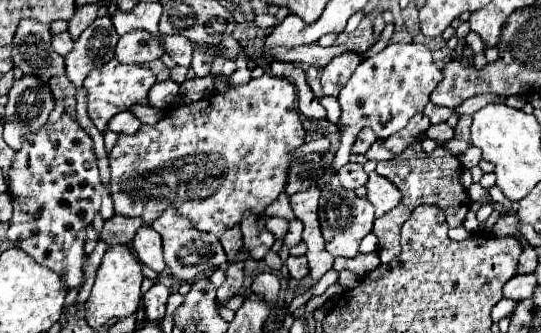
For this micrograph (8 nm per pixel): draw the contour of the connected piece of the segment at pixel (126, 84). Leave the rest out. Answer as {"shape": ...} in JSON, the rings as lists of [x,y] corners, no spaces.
{"shape":[[[115,58],[107,62],[105,66],[91,70],[83,86],[87,88],[87,98],[89,98],[89,118],[93,120],[97,130],[105,132],[109,120],[119,112],[129,110],[135,104],[149,104],[147,92],[151,90],[155,82],[157,82],[155,74],[147,66],[127,66],[127,64],[117,62]]]}

